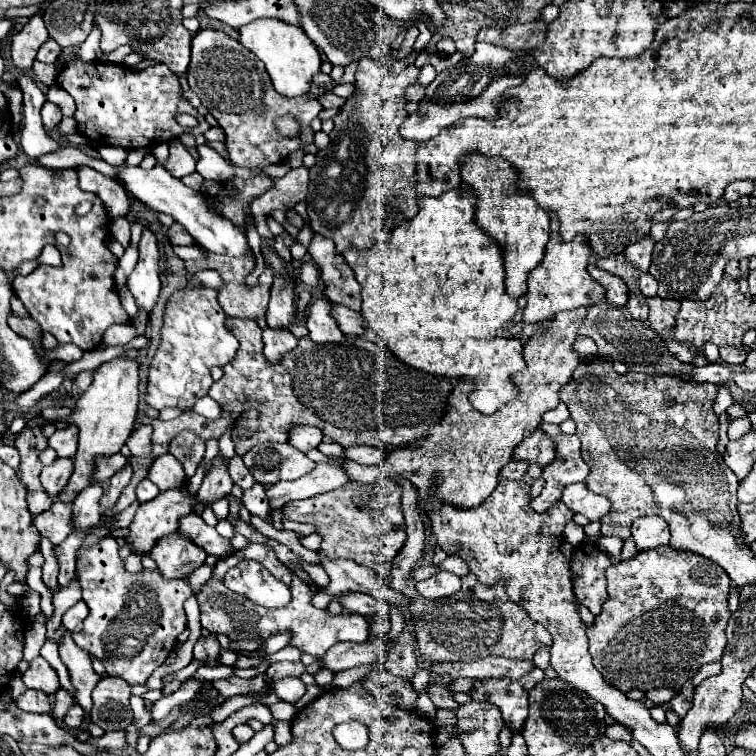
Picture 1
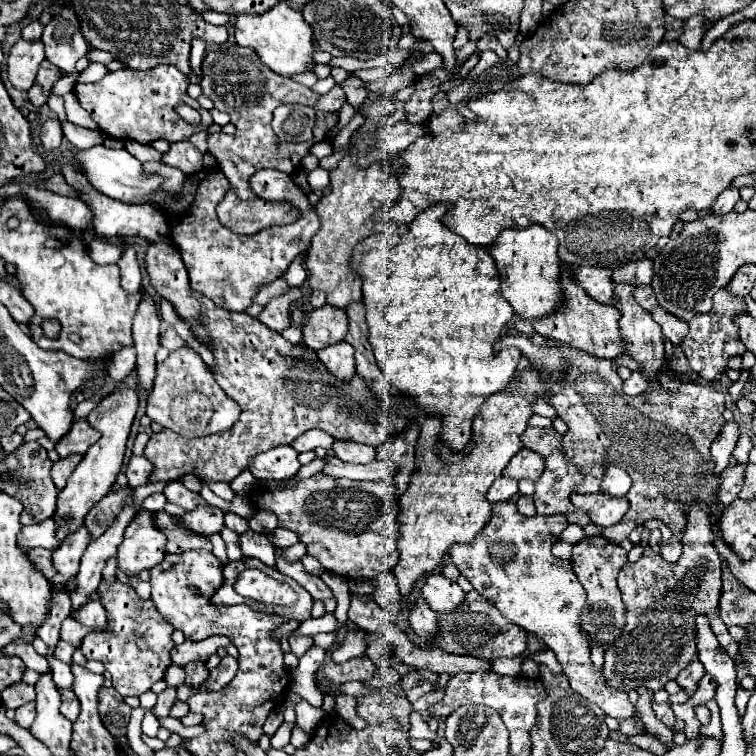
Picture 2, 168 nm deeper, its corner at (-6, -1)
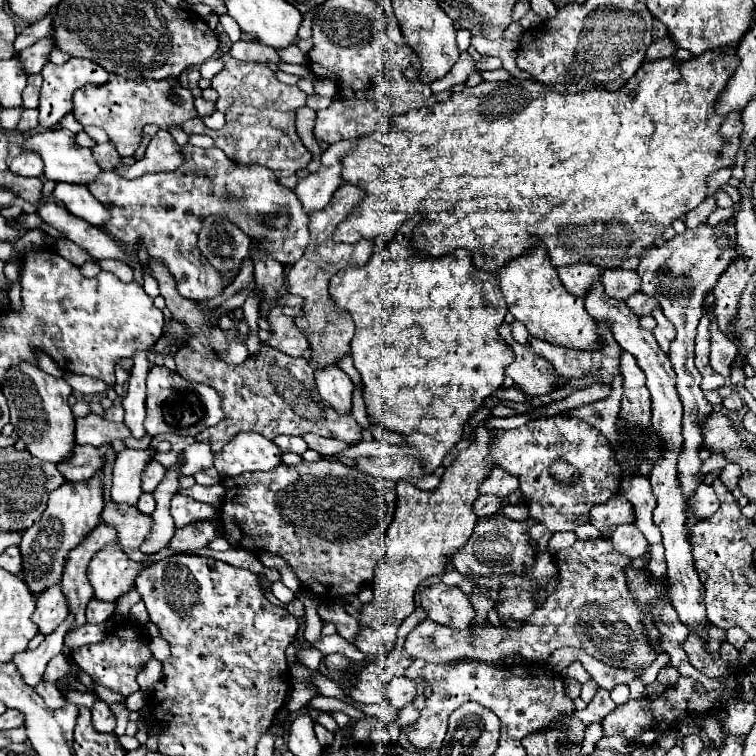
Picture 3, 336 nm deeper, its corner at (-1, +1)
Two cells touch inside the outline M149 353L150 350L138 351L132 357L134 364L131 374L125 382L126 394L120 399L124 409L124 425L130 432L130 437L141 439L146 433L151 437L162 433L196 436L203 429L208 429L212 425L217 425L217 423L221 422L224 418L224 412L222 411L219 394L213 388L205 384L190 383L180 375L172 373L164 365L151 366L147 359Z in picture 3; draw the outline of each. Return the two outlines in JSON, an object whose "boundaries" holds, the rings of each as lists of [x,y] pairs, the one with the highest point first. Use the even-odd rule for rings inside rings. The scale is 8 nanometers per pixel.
{"boundaries":[[[[150,350],[138,351],[132,357],[134,364],[126,383],[126,394],[120,400],[124,409],[124,425],[130,437],[141,439],[146,435],[144,419],[146,416],[146,379],[150,371],[147,355]]],[[[164,365],[150,366],[146,379],[145,407],[144,429],[151,437],[162,433],[196,436],[224,418],[219,394],[213,388],[190,383]]]]}

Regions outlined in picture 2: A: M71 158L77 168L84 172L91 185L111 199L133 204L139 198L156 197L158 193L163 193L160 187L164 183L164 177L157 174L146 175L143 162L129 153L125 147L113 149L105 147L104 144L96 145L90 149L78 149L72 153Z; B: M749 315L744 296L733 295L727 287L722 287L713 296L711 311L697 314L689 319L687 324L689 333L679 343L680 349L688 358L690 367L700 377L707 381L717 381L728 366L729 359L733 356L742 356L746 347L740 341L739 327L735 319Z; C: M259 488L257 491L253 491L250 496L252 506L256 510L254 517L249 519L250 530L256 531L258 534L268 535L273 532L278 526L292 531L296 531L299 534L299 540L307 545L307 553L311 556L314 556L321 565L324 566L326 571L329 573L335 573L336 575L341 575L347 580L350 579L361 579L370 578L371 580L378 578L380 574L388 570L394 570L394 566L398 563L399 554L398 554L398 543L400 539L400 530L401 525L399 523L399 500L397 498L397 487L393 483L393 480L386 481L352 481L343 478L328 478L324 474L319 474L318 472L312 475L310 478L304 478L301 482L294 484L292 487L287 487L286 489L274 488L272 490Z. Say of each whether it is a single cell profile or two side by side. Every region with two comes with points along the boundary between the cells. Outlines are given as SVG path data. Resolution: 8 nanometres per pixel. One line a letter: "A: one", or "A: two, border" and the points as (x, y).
A: one
B: one
C: two, border (256, 511), (259, 508), (271, 510), (277, 517), (279, 525)

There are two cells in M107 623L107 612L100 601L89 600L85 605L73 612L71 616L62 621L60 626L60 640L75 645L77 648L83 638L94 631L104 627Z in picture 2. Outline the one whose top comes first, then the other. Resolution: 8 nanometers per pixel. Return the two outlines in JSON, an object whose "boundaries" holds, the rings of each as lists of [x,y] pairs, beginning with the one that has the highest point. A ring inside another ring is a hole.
{"boundaries":[[[[89,600],[85,605],[81,605],[72,616],[78,623],[86,625],[90,629],[100,629],[107,623],[107,612],[100,601]]],[[[71,615],[62,621],[62,626],[60,626],[60,640],[75,645],[78,648],[83,638],[90,631],[94,631],[94,629],[78,623]]]]}

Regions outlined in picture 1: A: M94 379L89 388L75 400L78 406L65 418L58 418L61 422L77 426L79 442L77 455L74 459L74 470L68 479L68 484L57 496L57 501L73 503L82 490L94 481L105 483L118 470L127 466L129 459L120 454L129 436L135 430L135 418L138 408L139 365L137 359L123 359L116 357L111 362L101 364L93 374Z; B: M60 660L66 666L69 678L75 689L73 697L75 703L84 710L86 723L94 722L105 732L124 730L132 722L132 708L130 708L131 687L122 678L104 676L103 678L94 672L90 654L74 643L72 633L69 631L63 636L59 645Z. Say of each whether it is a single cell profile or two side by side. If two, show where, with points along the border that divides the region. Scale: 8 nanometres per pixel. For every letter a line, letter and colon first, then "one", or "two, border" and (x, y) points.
A: two, border (118, 453), (99, 456), (94, 461), (92, 476), (95, 480)
B: two, border (101, 677), (90, 694), (92, 705), (88, 716), (89, 721)

